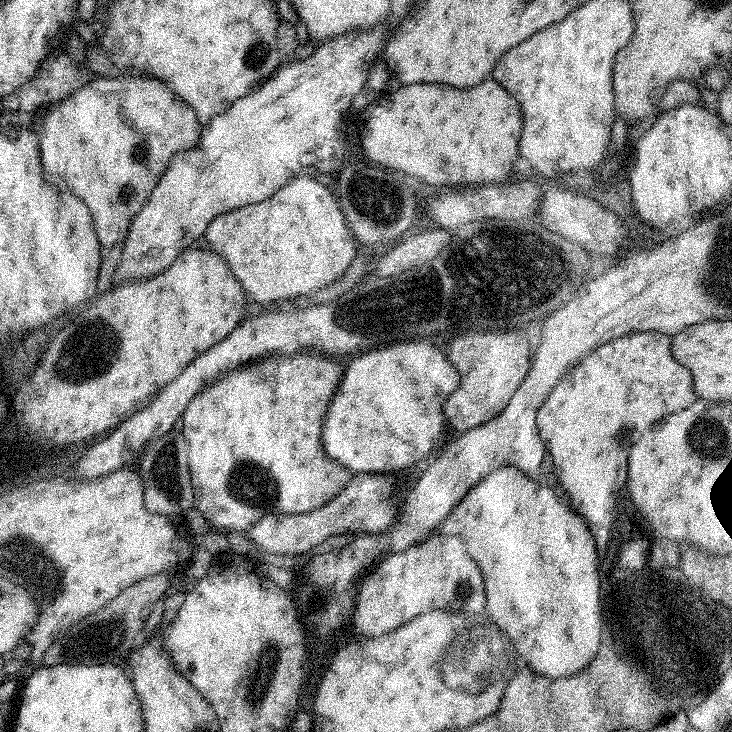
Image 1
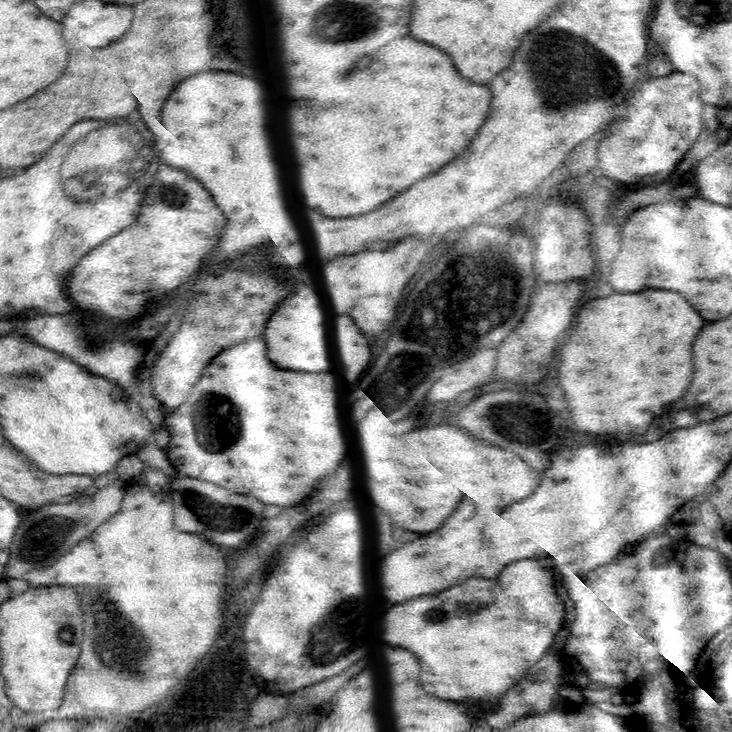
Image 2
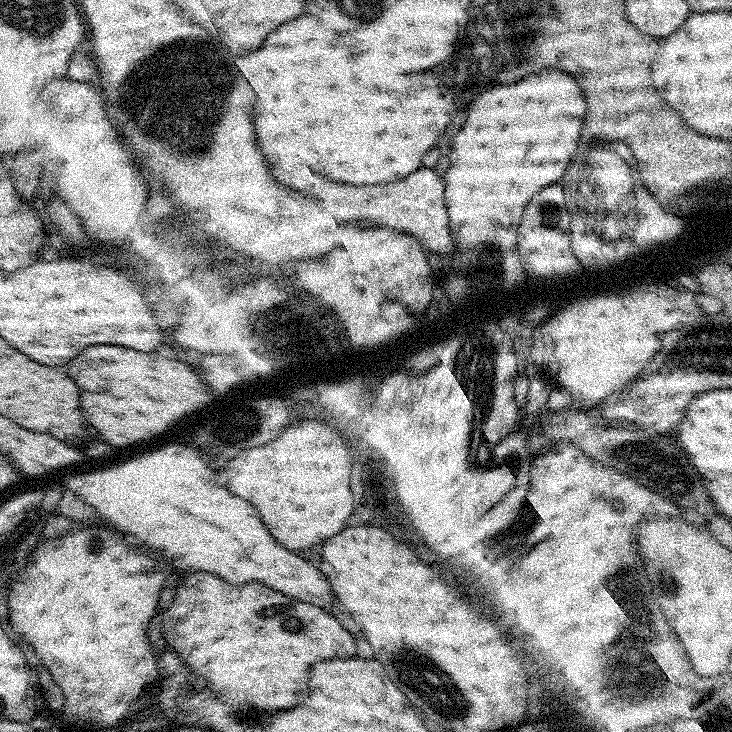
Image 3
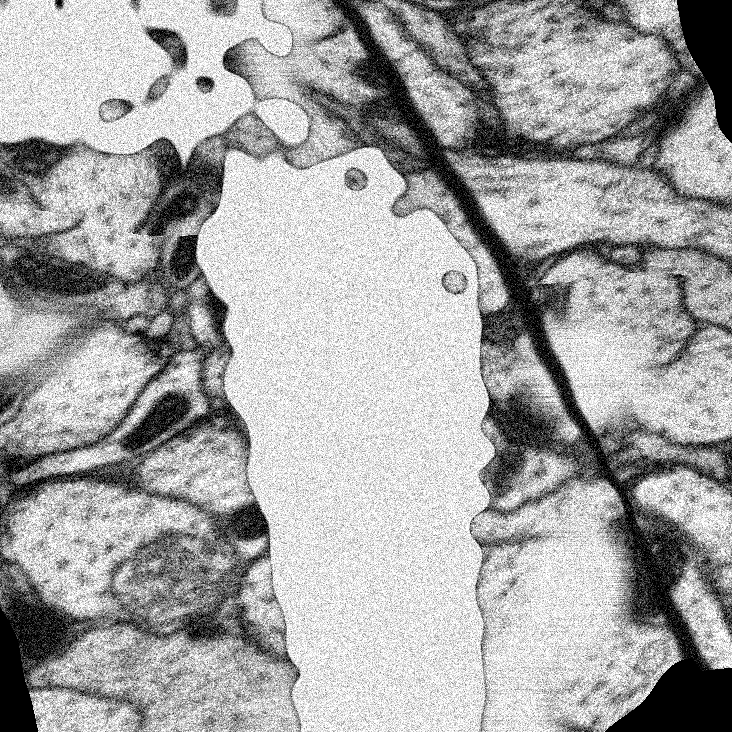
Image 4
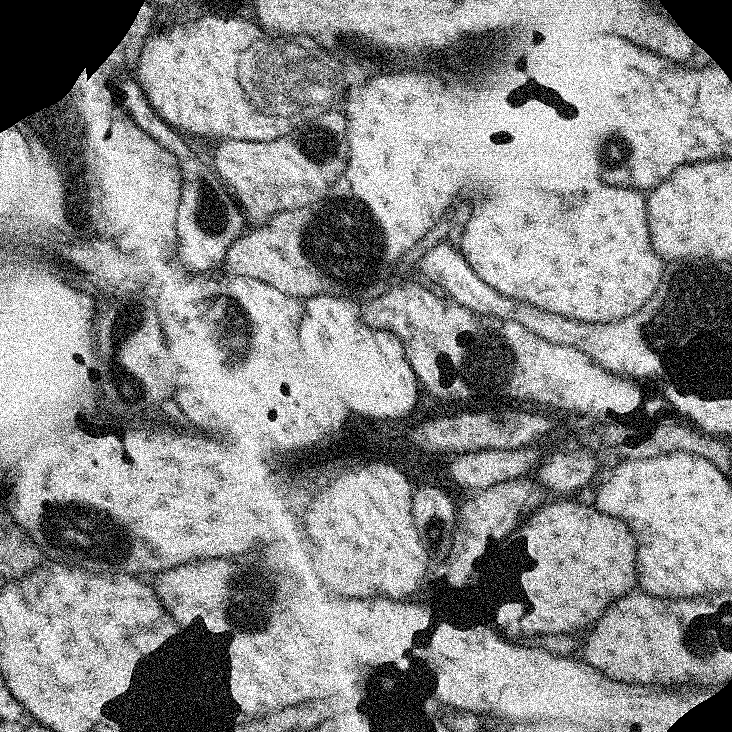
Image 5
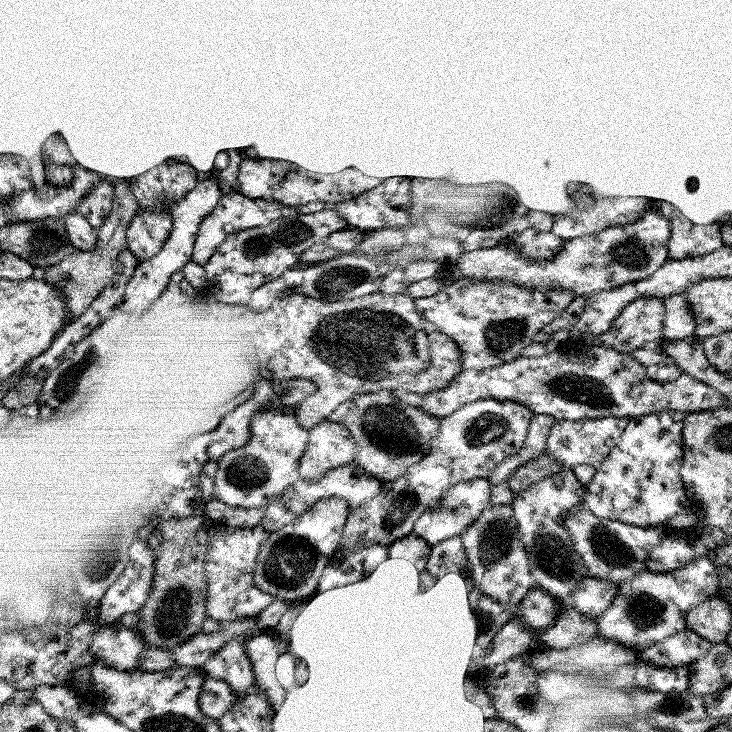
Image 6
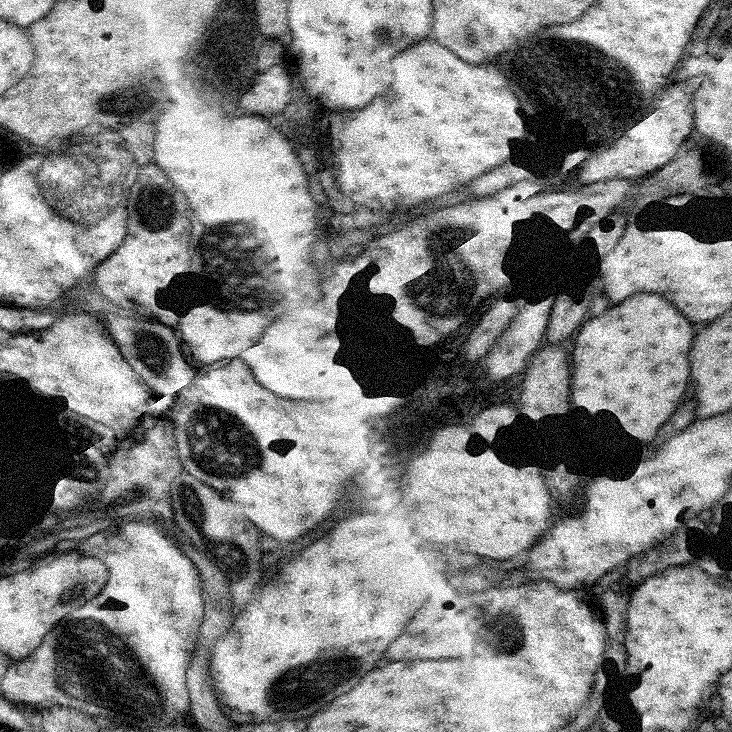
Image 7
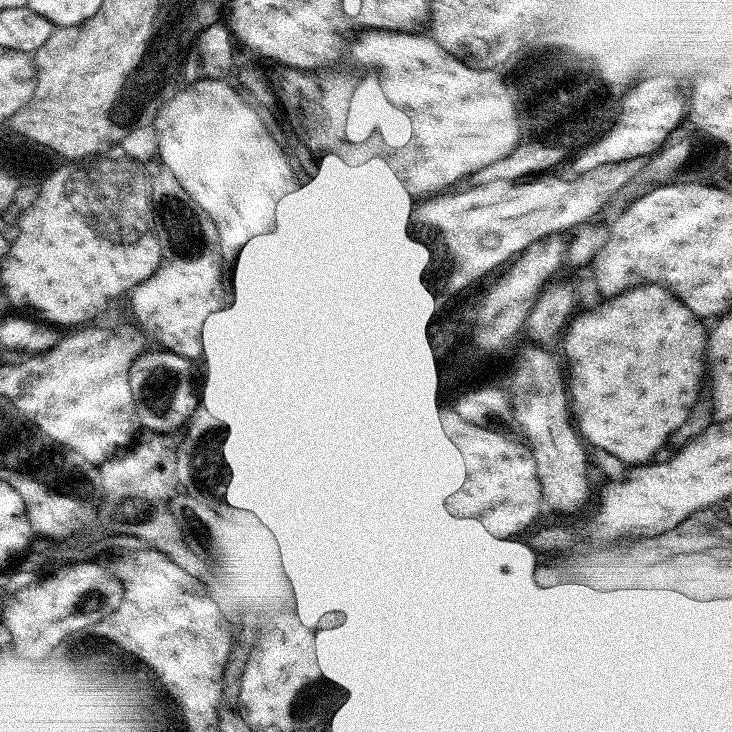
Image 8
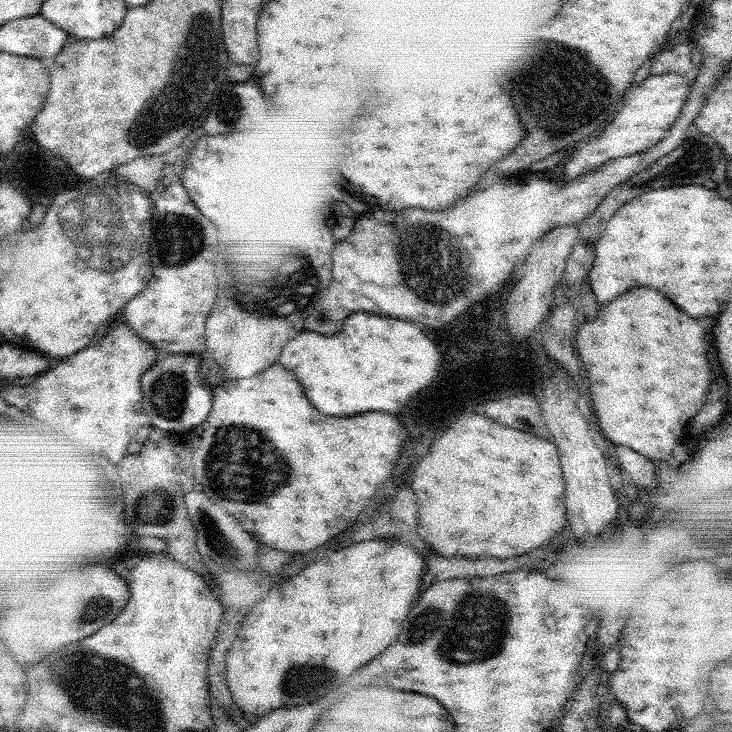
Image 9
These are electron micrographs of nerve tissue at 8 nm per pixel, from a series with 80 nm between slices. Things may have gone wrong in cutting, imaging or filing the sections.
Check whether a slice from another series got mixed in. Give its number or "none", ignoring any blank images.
6

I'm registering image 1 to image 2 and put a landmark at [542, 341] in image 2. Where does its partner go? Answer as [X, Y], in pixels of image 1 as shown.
[463, 198]

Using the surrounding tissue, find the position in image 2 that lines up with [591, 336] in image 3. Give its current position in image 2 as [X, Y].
[75, 415]

